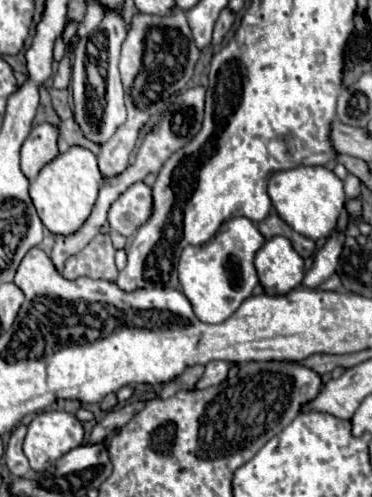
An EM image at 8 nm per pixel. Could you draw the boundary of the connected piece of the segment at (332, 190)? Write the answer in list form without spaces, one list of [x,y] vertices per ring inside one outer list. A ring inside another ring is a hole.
[[[297,166],[291,170],[281,170],[269,180],[269,196],[277,214],[299,234],[319,240],[329,236],[337,226],[337,220],[345,208],[343,182],[323,166]]]

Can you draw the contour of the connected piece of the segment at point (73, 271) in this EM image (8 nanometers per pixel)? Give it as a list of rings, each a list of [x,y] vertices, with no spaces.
[[[97,234],[81,252],[67,258],[63,266],[63,276],[75,280],[79,276],[89,278],[103,278],[103,280],[117,280],[117,266],[113,260],[115,248],[111,238],[105,234]]]

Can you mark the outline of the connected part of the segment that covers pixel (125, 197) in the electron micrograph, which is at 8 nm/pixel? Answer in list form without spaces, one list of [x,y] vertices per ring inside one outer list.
[[[143,182],[133,184],[123,192],[109,208],[107,222],[113,232],[119,232],[123,236],[133,236],[141,224],[147,222],[151,216],[153,196],[151,188]]]

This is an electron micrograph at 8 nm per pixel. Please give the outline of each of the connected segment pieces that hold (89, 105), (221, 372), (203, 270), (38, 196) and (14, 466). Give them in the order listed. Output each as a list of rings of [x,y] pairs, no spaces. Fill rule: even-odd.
[[[113,8],[103,10],[101,24],[79,40],[75,46],[75,64],[71,74],[71,90],[75,100],[75,120],[81,126],[83,134],[97,144],[103,144],[113,136],[119,124],[125,122],[125,102],[123,102],[123,86],[119,80],[119,54],[121,44],[127,34],[127,22],[123,14]]]
[[[219,360],[219,362],[207,364],[203,376],[197,380],[197,384],[195,384],[193,390],[203,390],[203,388],[209,388],[209,386],[215,386],[215,384],[223,382],[225,376],[227,376],[227,372],[229,372],[229,364],[227,362]]]
[[[239,216],[235,222],[223,224],[223,228],[201,246],[187,246],[179,258],[179,282],[181,290],[193,306],[193,312],[203,322],[223,322],[227,320],[239,304],[251,296],[257,286],[253,258],[255,252],[265,244],[263,234],[257,226]]]
[[[69,146],[67,152],[59,154],[55,160],[51,160],[41,168],[39,176],[29,186],[29,196],[37,208],[41,222],[53,234],[67,236],[77,232],[91,214],[97,200],[99,182],[101,182],[101,172],[97,166],[97,156],[83,146]]]
[[[17,426],[13,432],[11,432],[11,440],[7,444],[7,450],[5,450],[5,462],[7,462],[7,468],[11,470],[11,474],[15,476],[25,476],[31,468],[29,468],[29,462],[21,450],[21,442],[25,438],[25,432],[27,428],[25,426]]]

